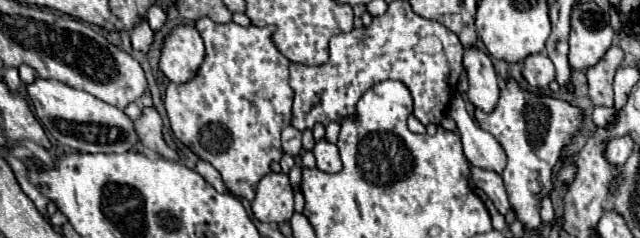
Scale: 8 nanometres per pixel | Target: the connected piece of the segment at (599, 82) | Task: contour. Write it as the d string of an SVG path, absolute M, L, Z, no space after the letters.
M612 45L606 55L586 71L588 87L590 87L590 99L594 105L602 107L614 107L614 89L612 79L616 69L624 61L624 51L618 45Z

